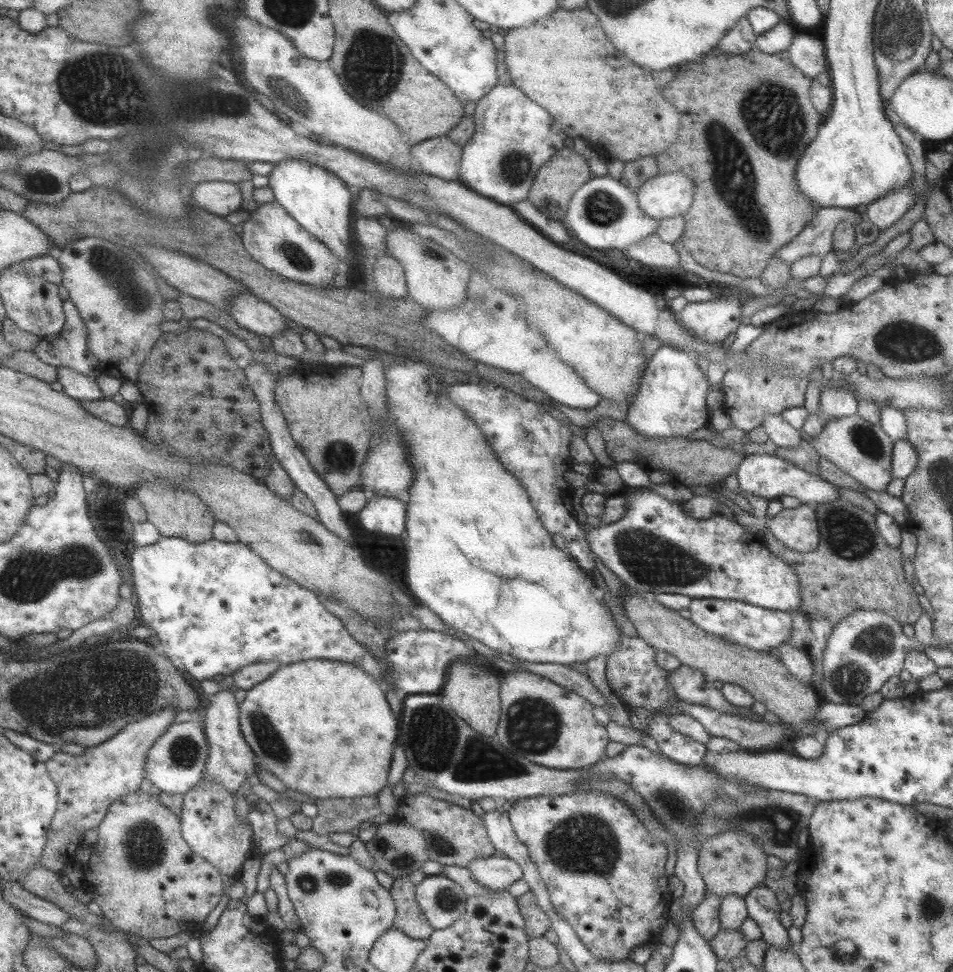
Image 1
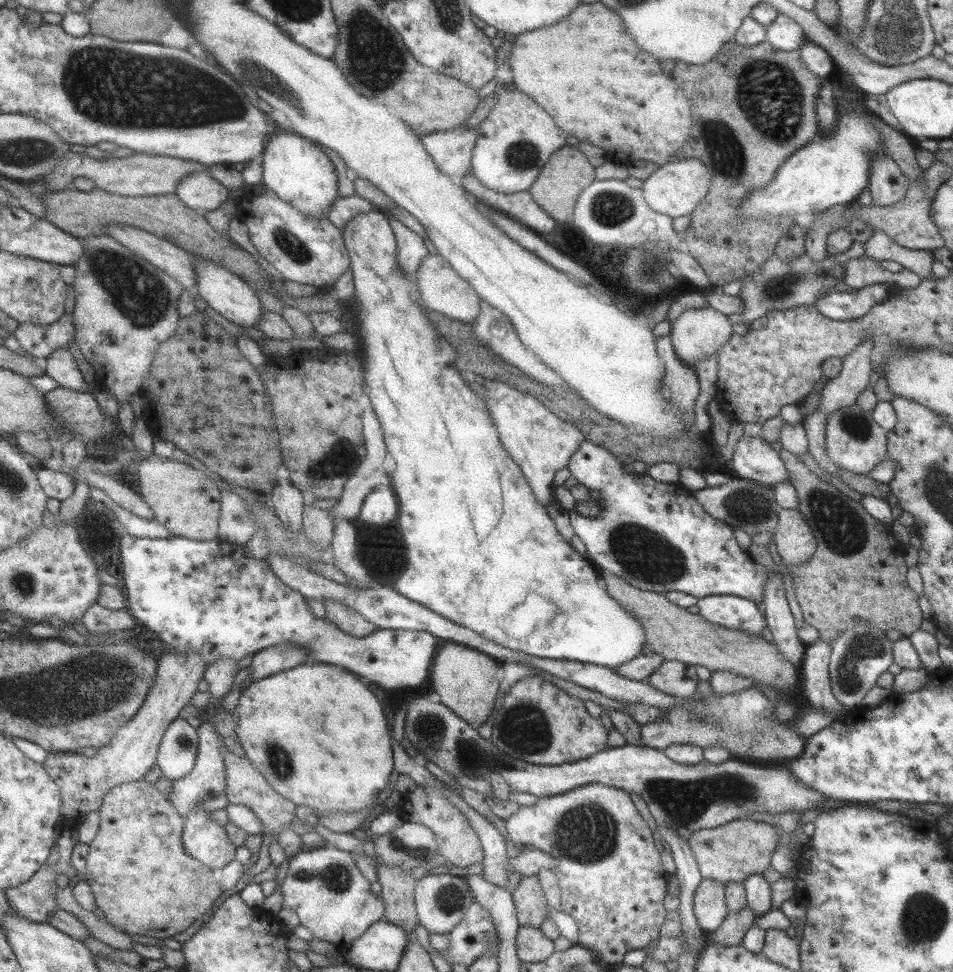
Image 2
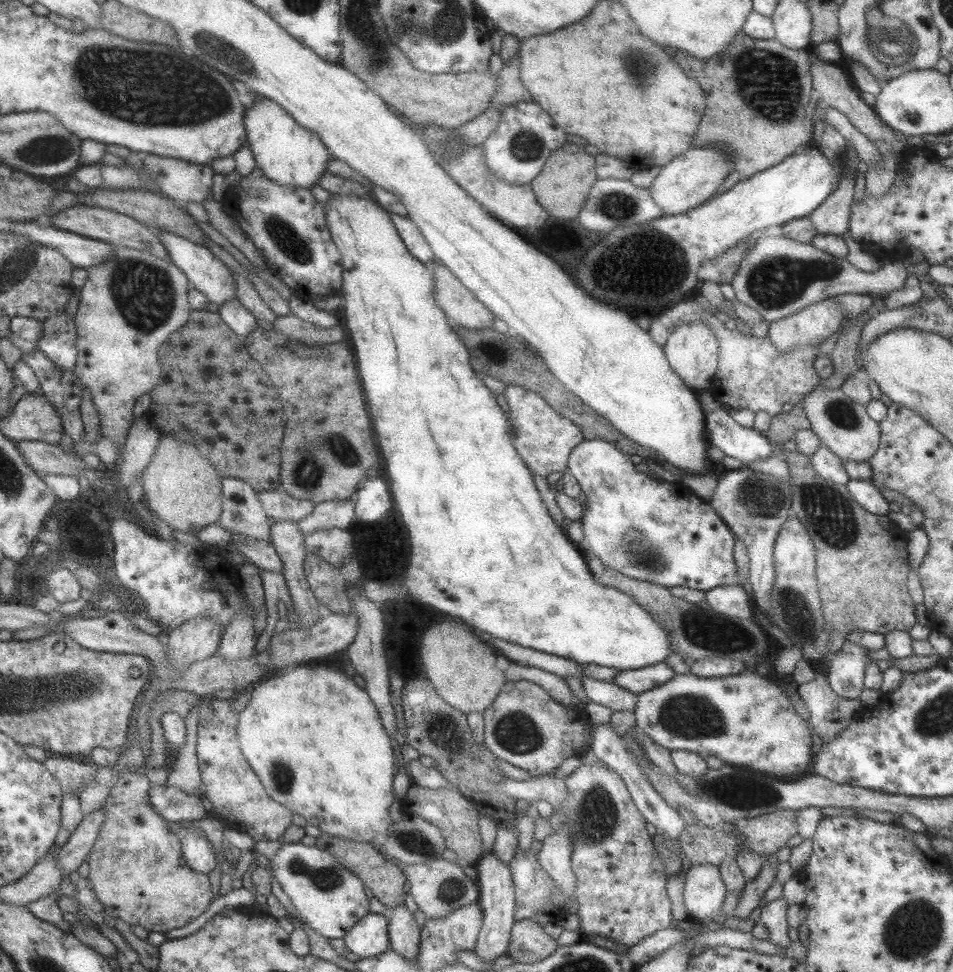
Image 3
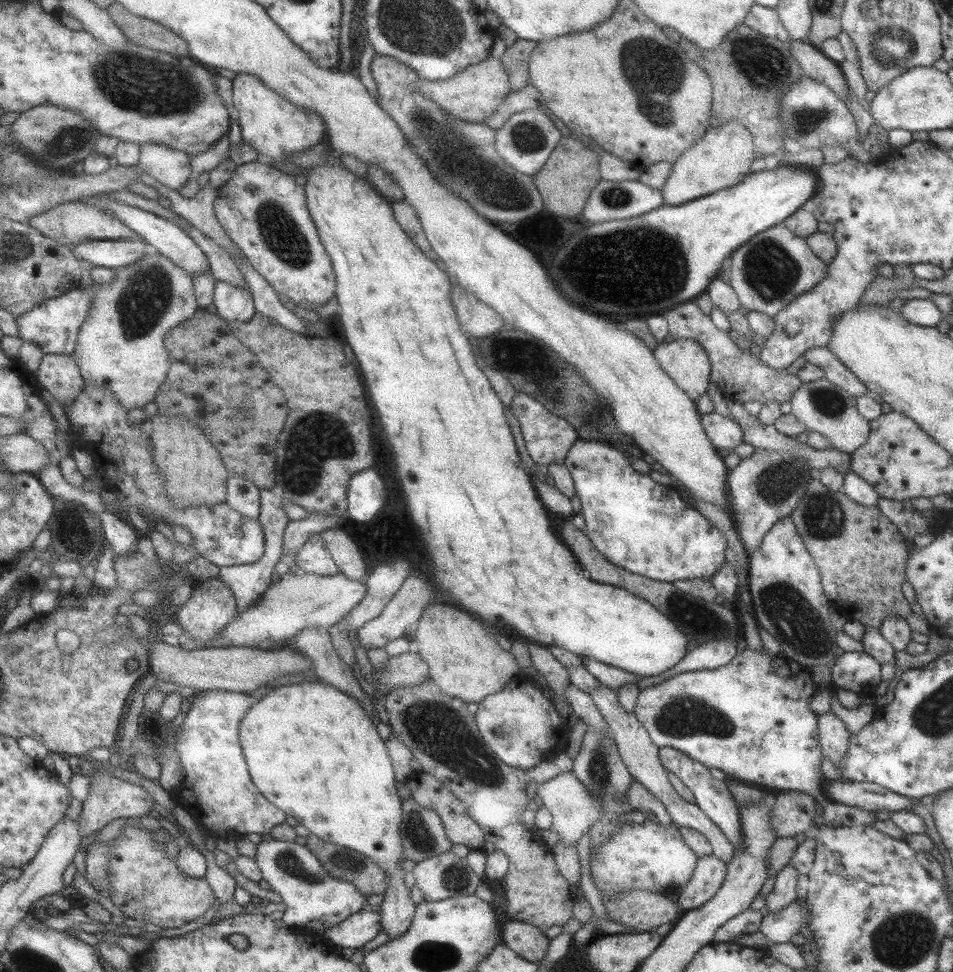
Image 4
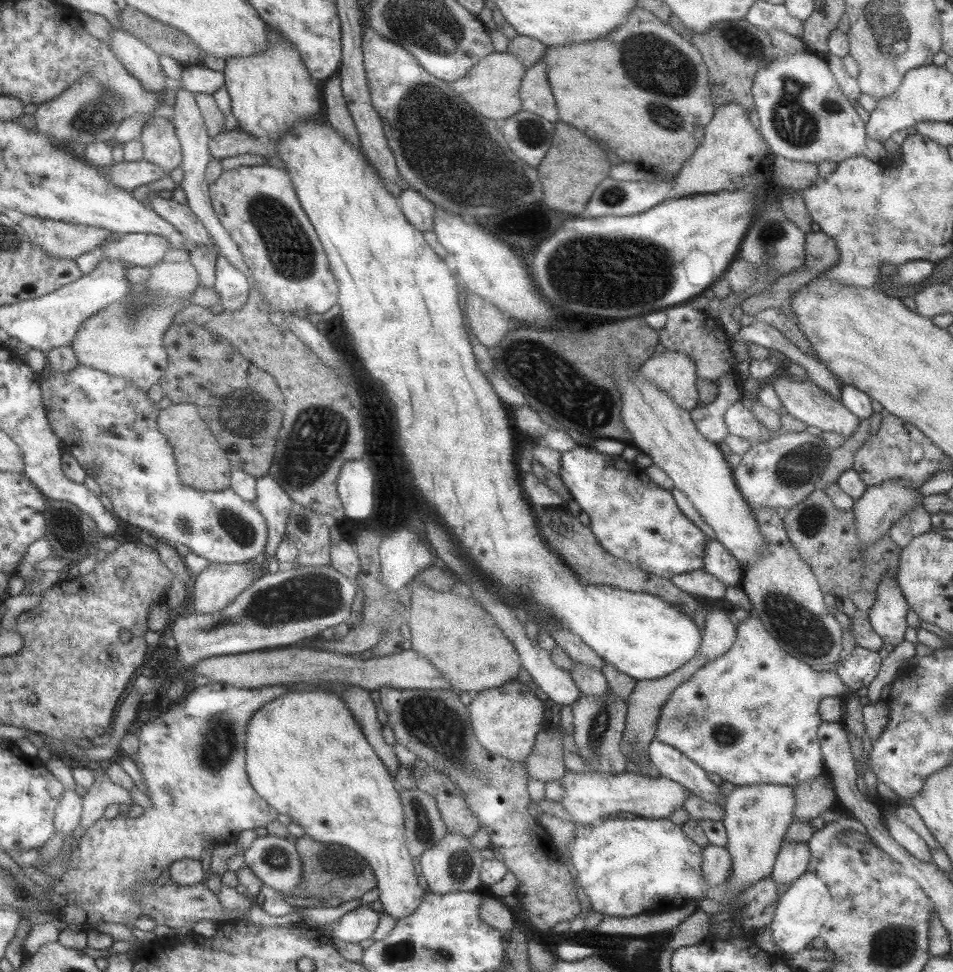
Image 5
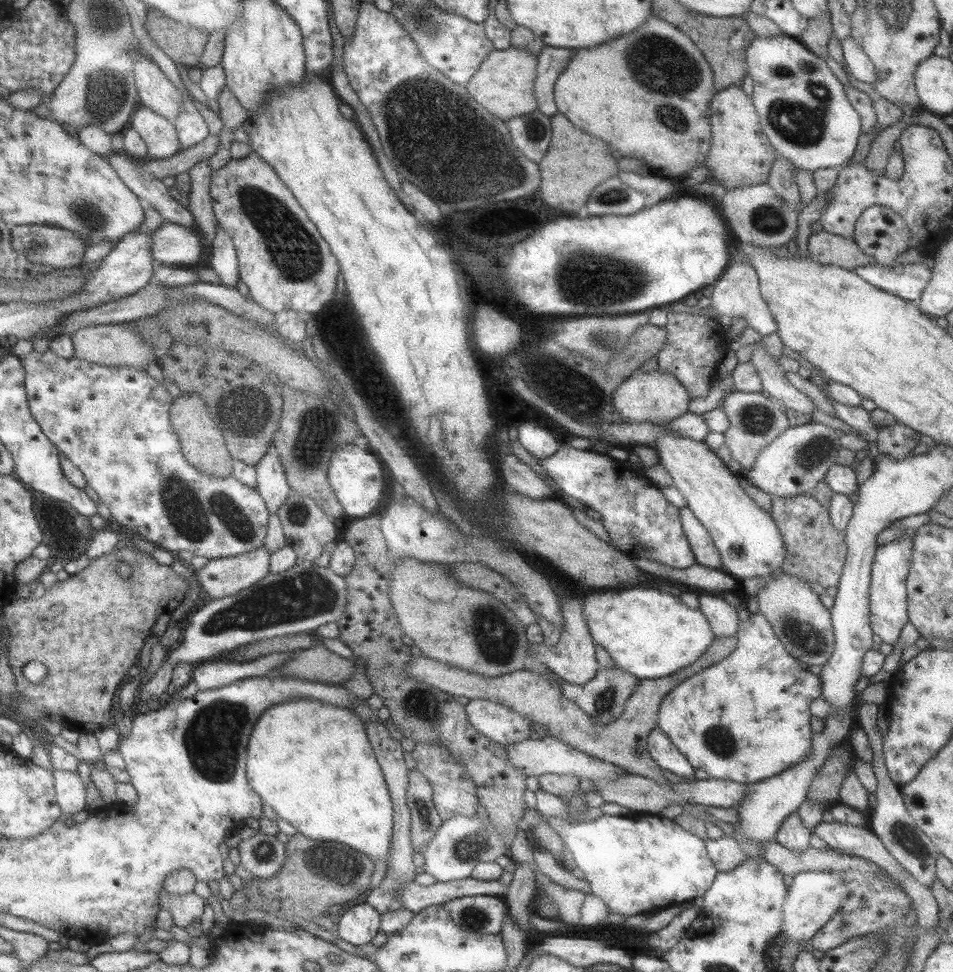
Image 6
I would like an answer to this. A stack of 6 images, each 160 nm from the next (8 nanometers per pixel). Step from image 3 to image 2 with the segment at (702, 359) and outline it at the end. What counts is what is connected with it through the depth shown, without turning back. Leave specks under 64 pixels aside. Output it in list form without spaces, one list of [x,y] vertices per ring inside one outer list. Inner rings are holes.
[[[692,307],[685,309],[670,325],[669,336],[677,360],[694,367],[693,364],[700,358],[716,354],[718,349],[727,343],[731,334],[733,334],[732,325],[726,315],[713,310],[711,307]]]

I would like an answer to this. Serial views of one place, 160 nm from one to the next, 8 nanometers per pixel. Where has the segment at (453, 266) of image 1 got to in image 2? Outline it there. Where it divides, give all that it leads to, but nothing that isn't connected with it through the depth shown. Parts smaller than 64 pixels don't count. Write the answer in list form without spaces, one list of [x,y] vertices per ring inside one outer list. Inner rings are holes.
[[[437,253],[428,254],[421,261],[413,278],[420,292],[421,303],[425,308],[441,312],[441,314],[463,323],[471,323],[480,315],[480,298],[477,293],[468,285],[467,281],[457,276],[451,265]]]

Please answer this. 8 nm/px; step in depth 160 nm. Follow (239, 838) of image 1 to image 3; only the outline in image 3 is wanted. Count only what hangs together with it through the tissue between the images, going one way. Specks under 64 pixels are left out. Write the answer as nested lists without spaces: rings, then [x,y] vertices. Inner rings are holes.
[[[189,832],[180,842],[182,857],[191,870],[205,874],[216,868],[215,855],[205,837]]]

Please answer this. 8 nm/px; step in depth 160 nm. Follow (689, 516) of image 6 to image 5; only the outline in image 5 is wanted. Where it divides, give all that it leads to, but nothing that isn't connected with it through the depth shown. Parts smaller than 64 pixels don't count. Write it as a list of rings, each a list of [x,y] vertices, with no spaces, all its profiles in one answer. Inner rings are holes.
[[[707,538],[703,550],[703,568],[705,572],[723,582],[726,587],[738,587],[743,569],[737,565],[735,558],[715,538]]]

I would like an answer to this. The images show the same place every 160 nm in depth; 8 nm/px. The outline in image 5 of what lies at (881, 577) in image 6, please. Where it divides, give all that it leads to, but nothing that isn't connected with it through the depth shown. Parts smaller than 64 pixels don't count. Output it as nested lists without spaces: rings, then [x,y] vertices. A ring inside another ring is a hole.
[[[889,576],[889,578],[883,578],[883,580],[879,582],[879,586],[876,587],[875,600],[873,600],[873,604],[871,604],[865,618],[870,622],[873,632],[880,636],[882,642],[887,642],[887,644],[891,644],[891,646],[895,647],[904,641],[903,632],[905,632],[905,628],[907,628],[905,623],[907,609],[908,605],[903,598],[896,578]]]

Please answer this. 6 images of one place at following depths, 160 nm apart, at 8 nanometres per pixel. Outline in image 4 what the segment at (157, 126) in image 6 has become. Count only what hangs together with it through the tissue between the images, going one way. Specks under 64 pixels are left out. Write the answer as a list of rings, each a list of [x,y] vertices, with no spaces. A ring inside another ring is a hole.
[[[148,142],[142,144],[140,168],[162,182],[169,190],[177,192],[190,173],[186,152],[165,146],[163,143]]]

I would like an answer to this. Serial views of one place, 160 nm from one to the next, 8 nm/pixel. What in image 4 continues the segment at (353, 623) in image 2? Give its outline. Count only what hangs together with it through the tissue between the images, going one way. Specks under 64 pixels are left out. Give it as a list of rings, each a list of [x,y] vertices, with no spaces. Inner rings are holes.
[[[311,534],[307,541],[296,553],[297,570],[309,572],[309,574],[319,574],[319,576],[329,576],[329,574],[339,574],[339,569],[333,563],[319,534]]]

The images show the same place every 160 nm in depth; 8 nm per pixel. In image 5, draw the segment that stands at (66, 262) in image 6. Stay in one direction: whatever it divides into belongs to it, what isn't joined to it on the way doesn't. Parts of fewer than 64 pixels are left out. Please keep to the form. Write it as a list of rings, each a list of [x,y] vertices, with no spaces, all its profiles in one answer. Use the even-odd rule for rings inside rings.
[[[24,215],[19,223],[35,246],[67,260],[79,258],[87,252],[96,253],[105,238],[113,233],[106,228],[59,222],[39,216]]]

